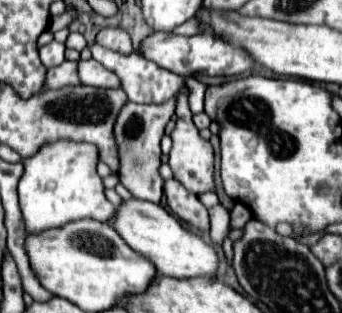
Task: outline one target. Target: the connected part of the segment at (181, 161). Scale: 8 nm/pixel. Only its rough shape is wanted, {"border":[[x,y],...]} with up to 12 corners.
{"border":[[176,100],[170,168],[190,192],[214,190],[214,150]]}

